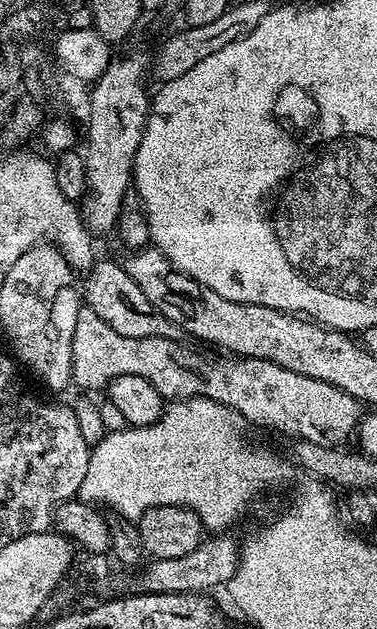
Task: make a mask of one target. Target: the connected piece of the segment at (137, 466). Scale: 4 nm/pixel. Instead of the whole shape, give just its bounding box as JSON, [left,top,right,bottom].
[79,399,288,533]

